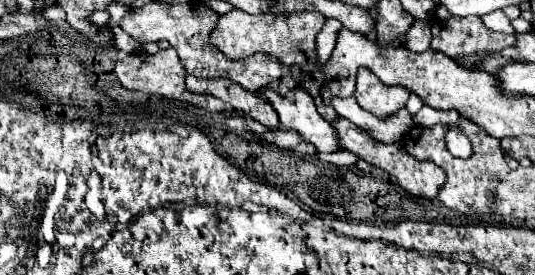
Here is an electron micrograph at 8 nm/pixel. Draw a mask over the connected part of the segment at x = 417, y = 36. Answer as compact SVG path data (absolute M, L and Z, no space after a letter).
M416 20L416 26L412 26L412 30L408 32L408 42L406 48L414 50L414 52L424 52L430 48L430 24L428 20Z

